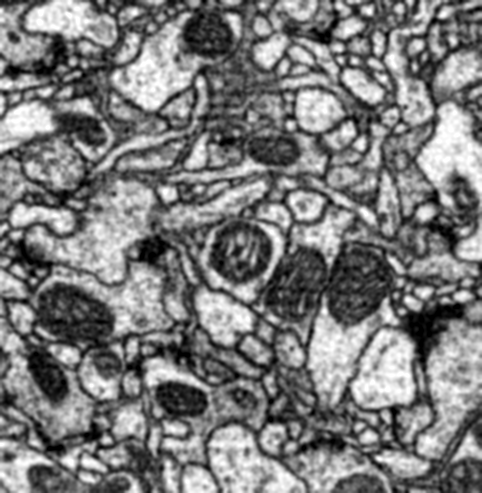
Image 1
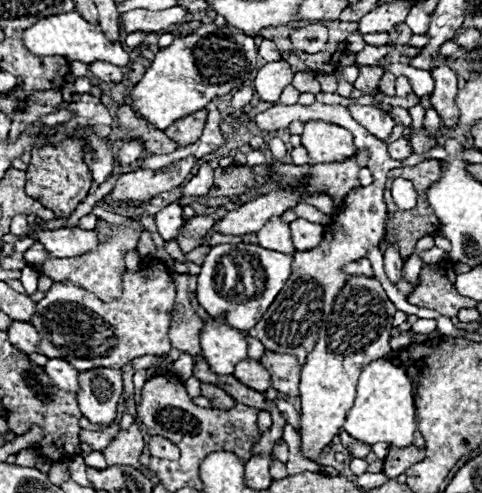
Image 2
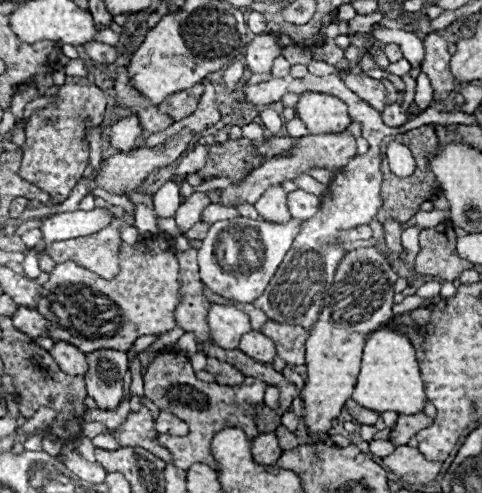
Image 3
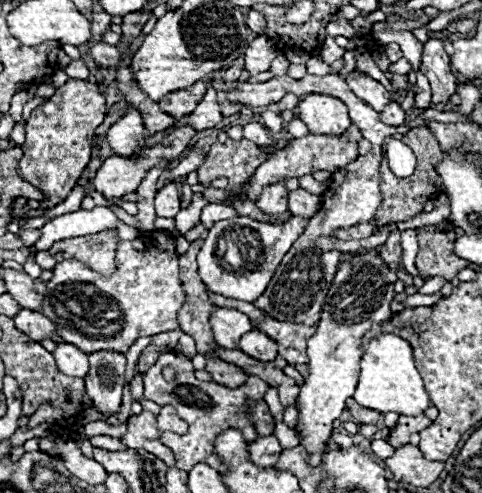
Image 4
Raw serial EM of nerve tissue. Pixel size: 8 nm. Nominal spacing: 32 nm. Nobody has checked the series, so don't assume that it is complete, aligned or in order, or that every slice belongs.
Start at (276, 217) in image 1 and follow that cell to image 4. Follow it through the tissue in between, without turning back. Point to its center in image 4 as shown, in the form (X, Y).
(273, 201)

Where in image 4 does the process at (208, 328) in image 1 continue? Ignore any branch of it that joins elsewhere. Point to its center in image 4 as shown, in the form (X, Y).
(228, 325)

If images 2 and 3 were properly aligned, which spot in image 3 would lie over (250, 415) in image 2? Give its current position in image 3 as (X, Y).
(257, 388)

